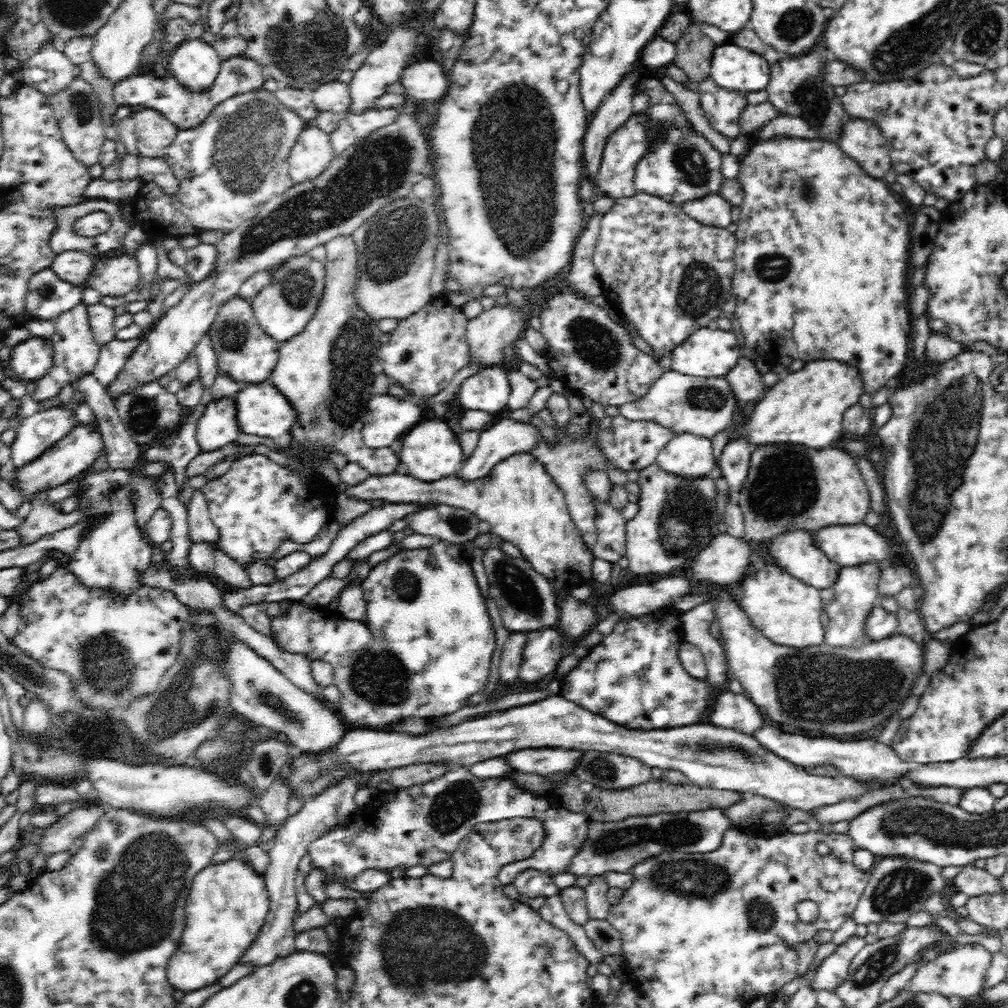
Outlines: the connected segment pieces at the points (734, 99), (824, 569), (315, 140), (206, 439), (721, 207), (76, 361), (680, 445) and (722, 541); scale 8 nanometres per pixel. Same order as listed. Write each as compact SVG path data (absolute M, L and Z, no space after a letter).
M711 77L695 87L704 114L713 128L730 141L737 138L741 134L739 116L747 104L746 94L721 89Z
M798 528L794 531L786 531L780 536L770 539L770 542L766 544L770 544L768 546L770 554L778 560L776 565L780 569L819 590L829 588L840 572L841 567L836 562L828 559L828 555L824 554L824 550L820 550L818 542L816 543L815 536L808 530Z
M308 124L289 152L289 175L295 183L322 174L335 158L329 133Z
M233 397L210 401L198 421L196 440L200 452L212 452L230 445L240 436Z
M708 194L702 198L694 198L686 202L680 202L680 208L704 226L730 226L733 223L732 217L733 204L728 202L720 194Z
M81 301L56 319L56 328L50 337L54 347L54 364L48 374L36 382L36 388L32 395L34 401L39 403L52 399L58 395L63 386L70 385L78 376L88 374L88 372L92 373L93 367L99 359L101 348L98 347L98 343L92 336L87 308L88 304Z
M690 433L674 435L656 459L662 471L686 479L710 476L716 461L711 439Z
M728 532L718 534L693 559L688 572L694 579L716 584L732 584L744 580L755 568L750 568L752 542L736 538Z

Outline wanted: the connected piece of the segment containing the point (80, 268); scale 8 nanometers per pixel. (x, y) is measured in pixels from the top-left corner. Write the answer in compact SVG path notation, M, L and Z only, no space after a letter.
M70 250L57 254L50 267L58 278L82 287L86 284L97 261L96 255Z

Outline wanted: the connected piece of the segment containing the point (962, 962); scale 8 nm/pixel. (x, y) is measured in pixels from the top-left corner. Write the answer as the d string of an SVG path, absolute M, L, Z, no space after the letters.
M961 945L953 951L942 953L938 958L922 964L916 975L909 981L909 984L902 992L916 994L938 994L947 1000L952 996L963 998L974 998L976 994L981 994L984 990L984 976L988 967L991 966L993 953L985 949L982 945Z

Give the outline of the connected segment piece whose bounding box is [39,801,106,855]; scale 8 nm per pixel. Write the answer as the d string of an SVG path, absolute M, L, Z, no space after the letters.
M98 801L98 805L80 807L60 817L52 823L40 840L42 854L56 854L68 850L72 842L84 836L92 826L96 826L98 818L105 813L106 807Z

